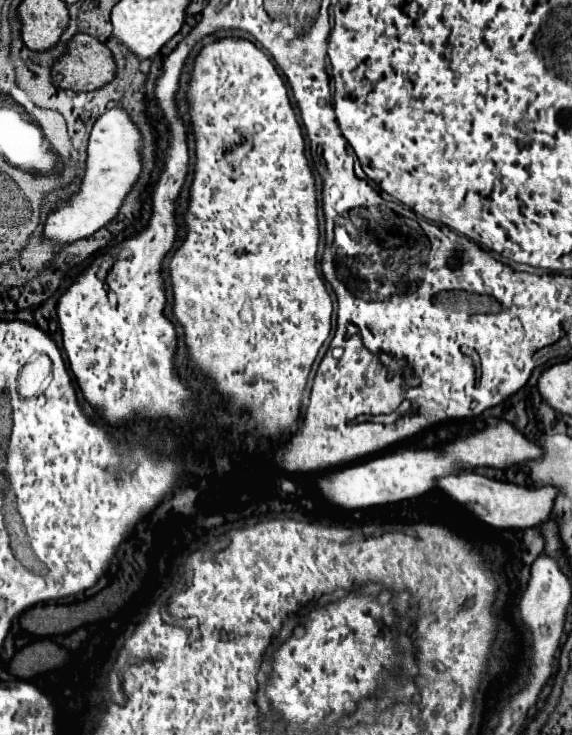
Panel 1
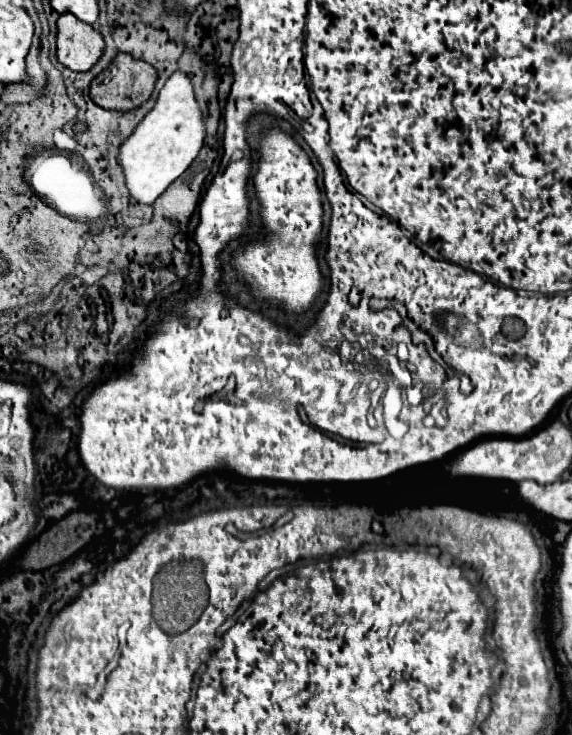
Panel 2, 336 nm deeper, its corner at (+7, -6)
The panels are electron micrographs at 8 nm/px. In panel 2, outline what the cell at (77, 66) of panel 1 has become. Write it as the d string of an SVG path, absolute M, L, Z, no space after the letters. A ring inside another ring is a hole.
M117 53L113 59L113 65L109 65L101 75L97 75L91 81L91 91L89 97L105 109L117 109L117 111L129 111L139 107L141 103L145 103L155 87L157 81L157 73L151 65L131 57L129 53ZM119 67L119 69L117 69ZM109 71L111 71L111 79L109 79Z

